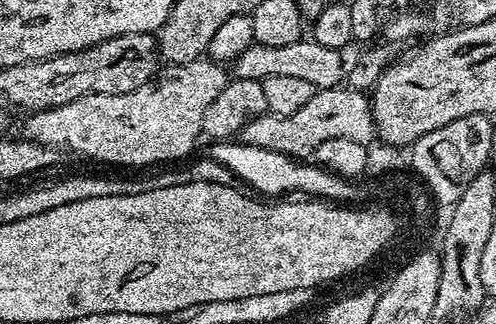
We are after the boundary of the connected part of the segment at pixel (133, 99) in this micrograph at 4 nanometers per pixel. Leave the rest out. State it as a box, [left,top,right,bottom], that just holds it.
[21,58,228,164]

